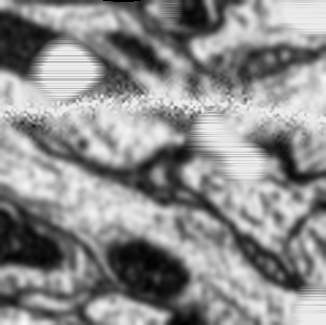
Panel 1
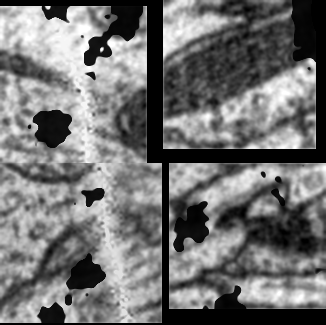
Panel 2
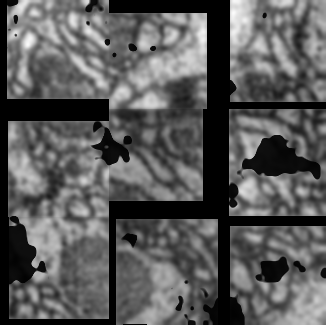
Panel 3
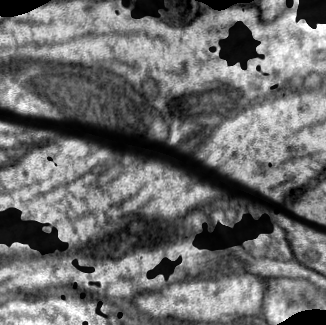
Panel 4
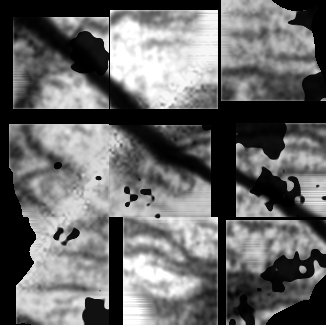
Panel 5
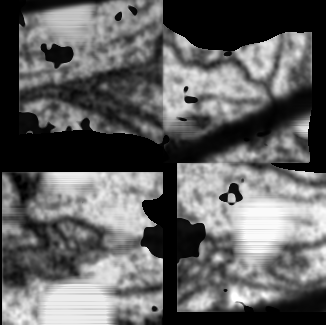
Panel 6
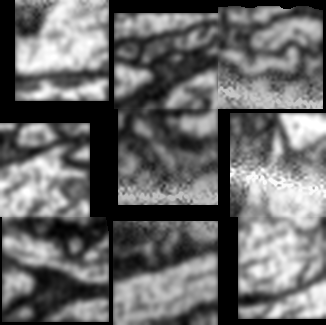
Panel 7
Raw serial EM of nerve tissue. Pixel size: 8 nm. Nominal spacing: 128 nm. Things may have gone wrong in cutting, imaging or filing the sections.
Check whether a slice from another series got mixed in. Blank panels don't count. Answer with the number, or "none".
3

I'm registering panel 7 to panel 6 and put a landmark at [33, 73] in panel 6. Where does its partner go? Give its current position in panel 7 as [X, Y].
[77, 268]

